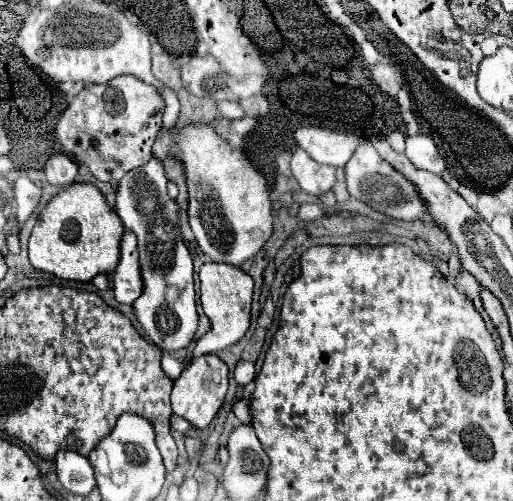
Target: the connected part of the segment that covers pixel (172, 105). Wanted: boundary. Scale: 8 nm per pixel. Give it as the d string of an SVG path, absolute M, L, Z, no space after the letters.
M159 89L159 93L163 95L163 99L167 103L165 113L163 113L163 129L169 131L169 129L175 127L177 117L179 117L179 99L171 89Z

